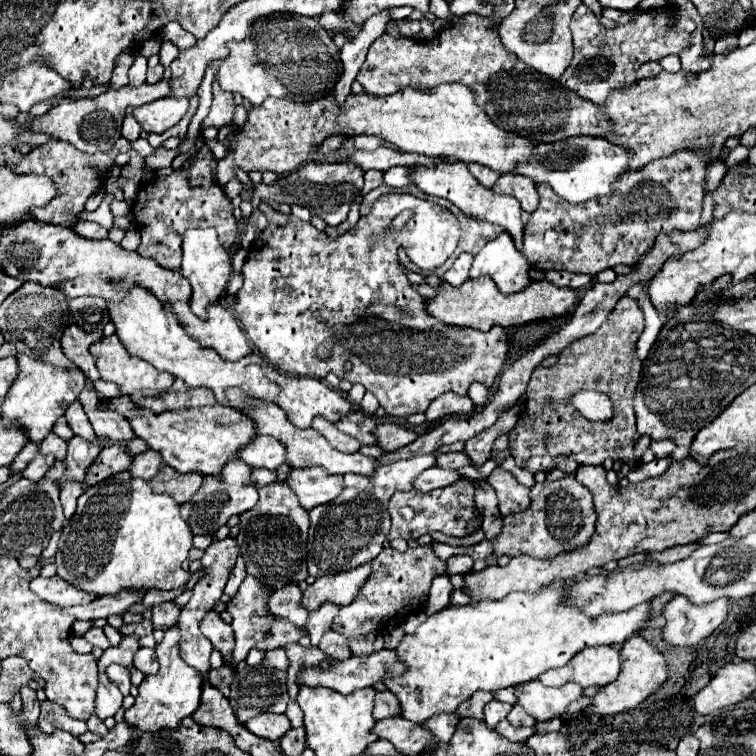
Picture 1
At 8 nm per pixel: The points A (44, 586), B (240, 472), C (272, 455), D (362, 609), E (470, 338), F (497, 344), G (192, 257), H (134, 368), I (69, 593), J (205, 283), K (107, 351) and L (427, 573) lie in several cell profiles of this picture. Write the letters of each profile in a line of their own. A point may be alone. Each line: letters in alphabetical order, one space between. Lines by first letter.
A I
B
C
D L
E F
G J
H K

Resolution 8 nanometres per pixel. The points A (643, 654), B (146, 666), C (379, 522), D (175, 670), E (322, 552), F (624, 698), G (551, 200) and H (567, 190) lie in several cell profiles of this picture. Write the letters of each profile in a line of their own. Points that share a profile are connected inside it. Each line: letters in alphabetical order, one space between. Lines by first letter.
A F
B
C E
D
G
H

